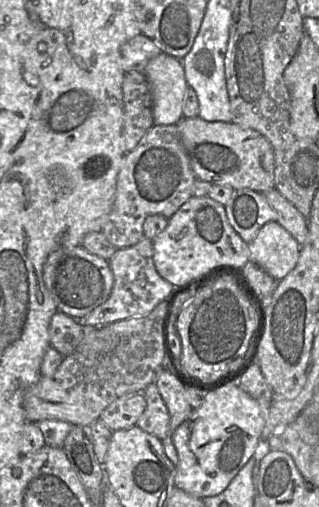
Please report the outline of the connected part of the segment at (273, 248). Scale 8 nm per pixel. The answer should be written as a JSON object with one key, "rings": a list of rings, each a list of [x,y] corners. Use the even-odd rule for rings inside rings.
{"rings":[[[277,221],[263,225],[248,248],[249,261],[276,281],[283,279],[299,259],[299,244]]]}

